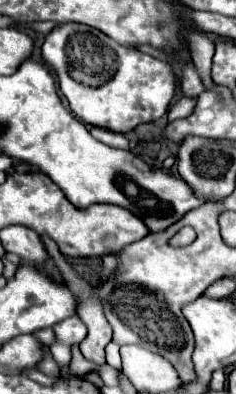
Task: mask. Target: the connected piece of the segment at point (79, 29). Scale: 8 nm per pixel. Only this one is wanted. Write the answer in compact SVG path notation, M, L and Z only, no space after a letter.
M65 23L53 29L43 43L43 59L55 69L59 89L75 117L87 125L117 133L133 131L141 123L163 117L177 89L175 75L165 61L123 47L105 33L79 23Z

